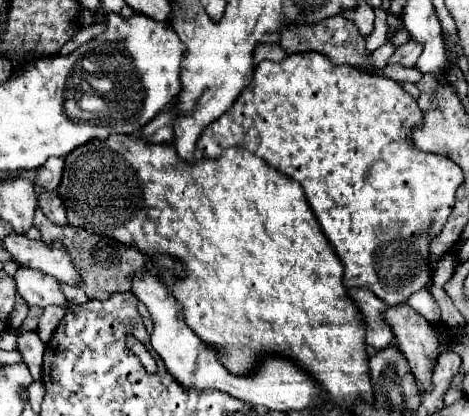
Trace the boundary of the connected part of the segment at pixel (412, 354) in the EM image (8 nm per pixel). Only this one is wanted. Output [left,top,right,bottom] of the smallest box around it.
[386,305,438,391]

